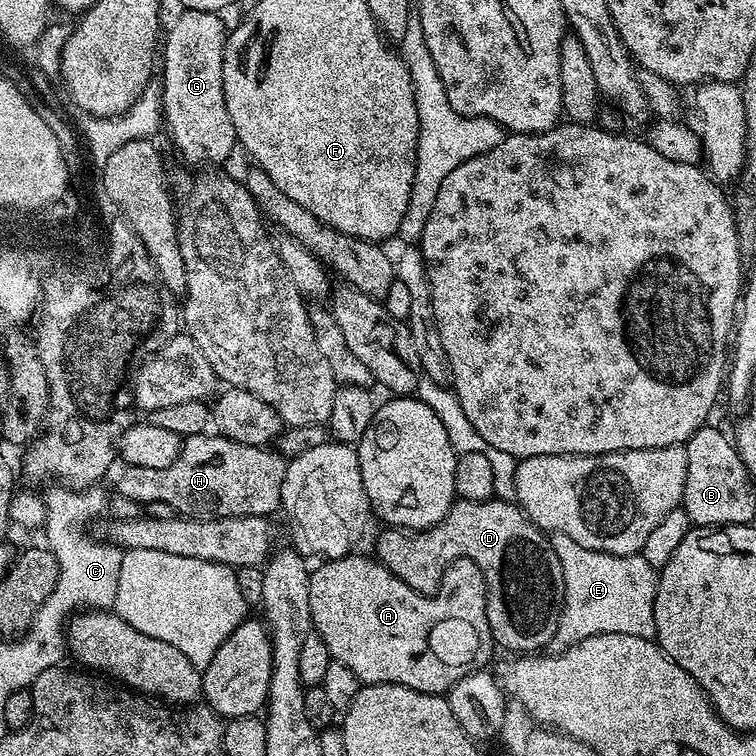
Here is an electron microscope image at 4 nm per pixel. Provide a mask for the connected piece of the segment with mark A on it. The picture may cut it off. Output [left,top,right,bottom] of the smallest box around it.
[308,554,494,694]

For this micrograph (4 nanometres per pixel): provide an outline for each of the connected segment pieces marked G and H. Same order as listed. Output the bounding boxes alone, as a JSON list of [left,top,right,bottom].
[[162,10,238,166],[114,434,285,520]]

